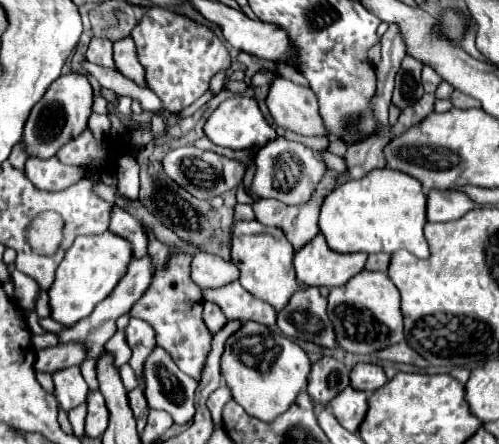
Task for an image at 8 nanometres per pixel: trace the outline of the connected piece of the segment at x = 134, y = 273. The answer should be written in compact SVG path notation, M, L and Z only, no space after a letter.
M143 256L141 260L131 260L131 264L127 266L127 276L123 276L123 280L119 280L119 284L115 286L115 292L111 292L111 296L107 296L107 300L103 300L103 304L99 304L99 308L95 308L95 312L91 312L91 316L79 320L79 324L73 324L71 328L61 330L59 336L59 344L67 344L67 342L79 342L85 346L87 350L87 360L99 356L103 352L105 342L117 332L117 318L123 314L129 314L131 306L143 296L143 292L147 290L147 286L151 284L153 278L153 264L149 260L149 256Z

